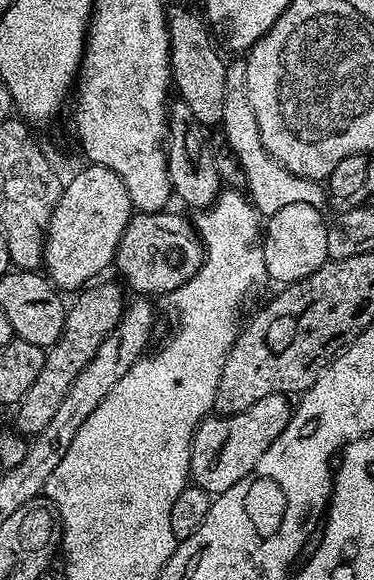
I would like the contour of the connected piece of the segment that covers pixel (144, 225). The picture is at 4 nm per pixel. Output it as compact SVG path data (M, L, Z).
M134 212L123 231L123 239L119 239L115 269L121 272L120 280L130 290L134 289L134 294L174 293L176 289L183 287L183 283L191 280L205 262L205 247L197 235L194 222L190 218L188 221L177 213L169 212Z

